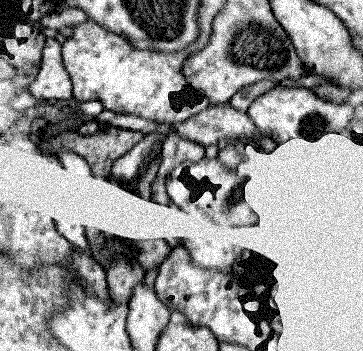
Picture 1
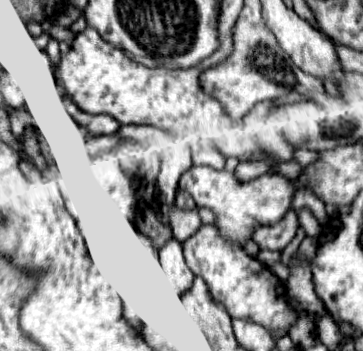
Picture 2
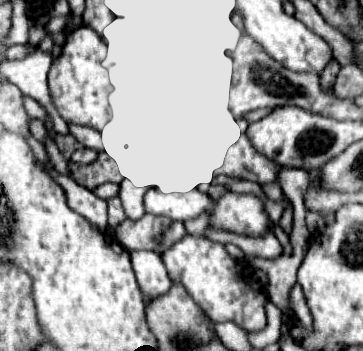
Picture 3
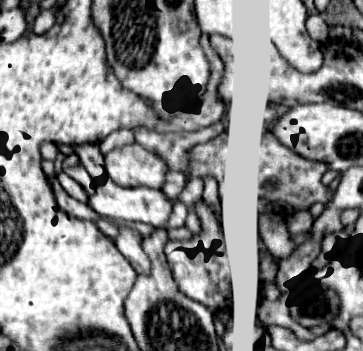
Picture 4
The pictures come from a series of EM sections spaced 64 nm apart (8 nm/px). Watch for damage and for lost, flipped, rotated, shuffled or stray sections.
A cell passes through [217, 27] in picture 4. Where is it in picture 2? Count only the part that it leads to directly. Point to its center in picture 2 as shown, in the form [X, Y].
[308, 49]

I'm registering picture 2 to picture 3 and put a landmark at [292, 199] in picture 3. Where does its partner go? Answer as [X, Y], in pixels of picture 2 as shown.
[316, 187]

